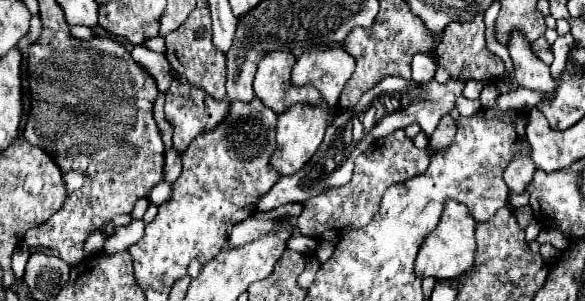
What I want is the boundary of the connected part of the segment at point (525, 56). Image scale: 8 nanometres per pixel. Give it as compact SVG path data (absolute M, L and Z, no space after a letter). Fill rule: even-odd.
M513 30L507 40L507 50L513 60L513 74L519 86L529 90L543 90L545 98L551 100L557 88L557 82L549 74L549 66L545 66L531 50L531 44L521 36L521 32Z

